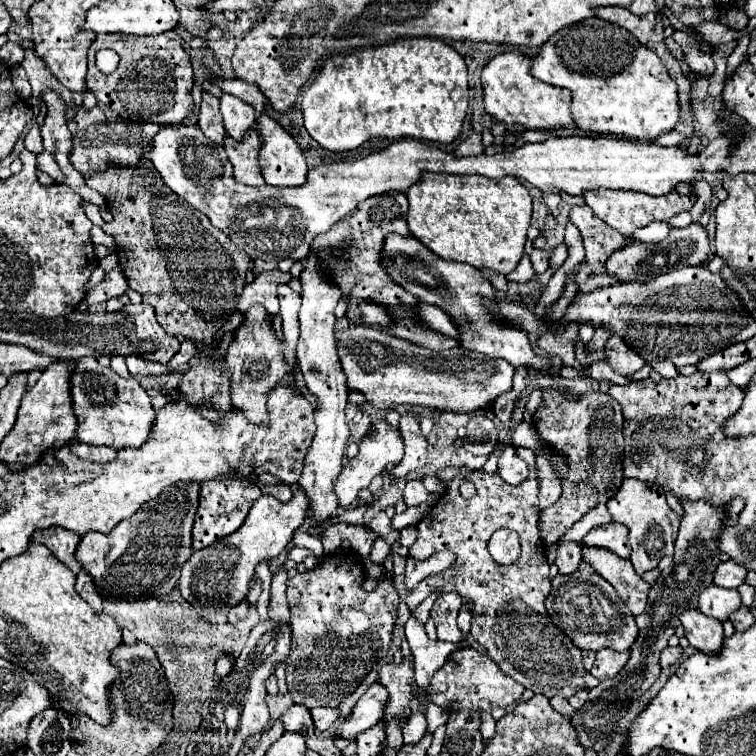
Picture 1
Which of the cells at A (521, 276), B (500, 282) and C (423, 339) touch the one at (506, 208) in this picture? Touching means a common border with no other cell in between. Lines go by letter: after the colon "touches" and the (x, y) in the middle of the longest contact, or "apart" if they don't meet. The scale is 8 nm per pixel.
A: touches (516, 266)
B: touches (493, 270)
C: touches (406, 215)

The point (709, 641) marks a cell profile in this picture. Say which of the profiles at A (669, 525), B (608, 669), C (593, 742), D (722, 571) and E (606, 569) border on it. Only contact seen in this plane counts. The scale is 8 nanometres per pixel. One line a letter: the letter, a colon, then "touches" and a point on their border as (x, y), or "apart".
A: apart
B: apart
C: touches (684, 611)
D: apart
E: apart

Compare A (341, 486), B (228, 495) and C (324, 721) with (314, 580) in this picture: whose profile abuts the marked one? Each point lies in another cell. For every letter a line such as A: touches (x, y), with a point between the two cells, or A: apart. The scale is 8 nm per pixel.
A: apart
B: apart
C: touches (323, 706)

